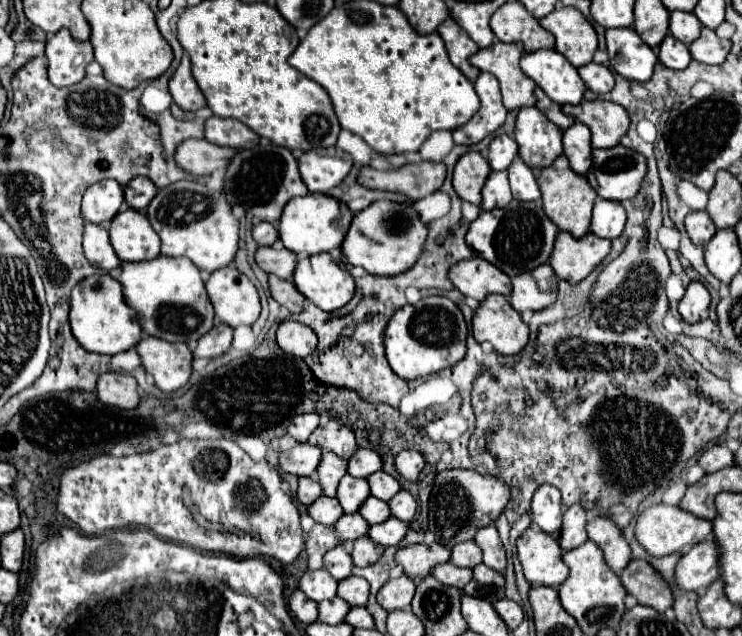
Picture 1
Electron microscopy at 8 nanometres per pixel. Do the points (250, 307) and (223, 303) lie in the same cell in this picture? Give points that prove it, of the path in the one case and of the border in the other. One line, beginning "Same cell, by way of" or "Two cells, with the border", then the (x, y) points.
Same cell, by way of (236, 302)

